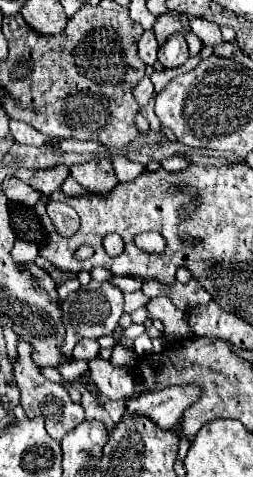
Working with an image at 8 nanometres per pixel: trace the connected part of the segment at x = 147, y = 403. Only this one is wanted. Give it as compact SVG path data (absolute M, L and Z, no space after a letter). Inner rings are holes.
M195 385L185 387L167 387L161 391L143 393L137 399L125 403L125 413L143 415L155 421L159 429L173 429L179 423L183 411L195 403L201 395L201 389Z

